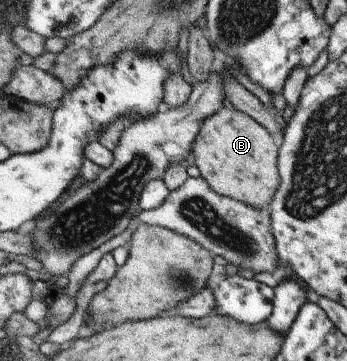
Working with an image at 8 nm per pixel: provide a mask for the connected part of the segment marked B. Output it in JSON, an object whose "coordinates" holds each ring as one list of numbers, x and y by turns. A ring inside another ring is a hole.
{"coordinates":[[222,106,218,113,201,123,199,134,191,145,191,154,194,155,194,165,210,189,252,207,268,208,280,185,278,146,264,126,236,108,230,110]]}

